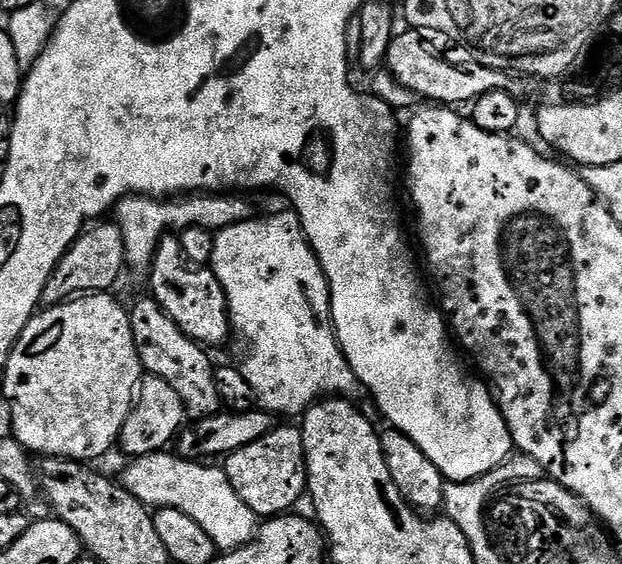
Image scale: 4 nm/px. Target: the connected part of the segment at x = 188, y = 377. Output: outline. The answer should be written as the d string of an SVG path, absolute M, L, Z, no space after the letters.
M145 295L136 306L131 306L130 327L134 331L134 343L143 372L158 379L166 379L166 383L174 387L178 399L182 399L185 414L193 422L221 412L216 369L208 358L209 350L199 345L197 341L191 341L180 330L178 323L174 323L174 319L170 319L167 311L156 302L155 297Z

